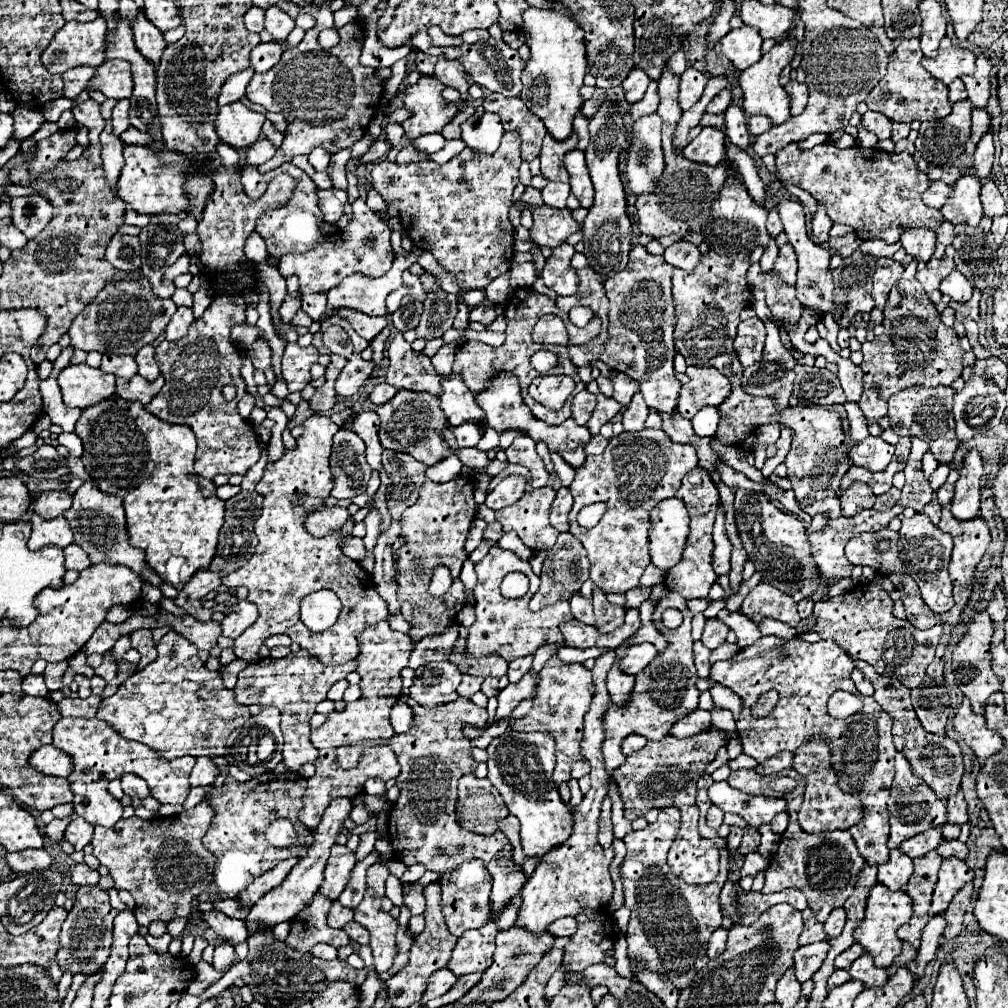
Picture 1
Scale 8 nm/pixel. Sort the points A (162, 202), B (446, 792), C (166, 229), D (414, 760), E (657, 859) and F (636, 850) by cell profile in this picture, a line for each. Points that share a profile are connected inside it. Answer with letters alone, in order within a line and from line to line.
A
B D
C
E F

